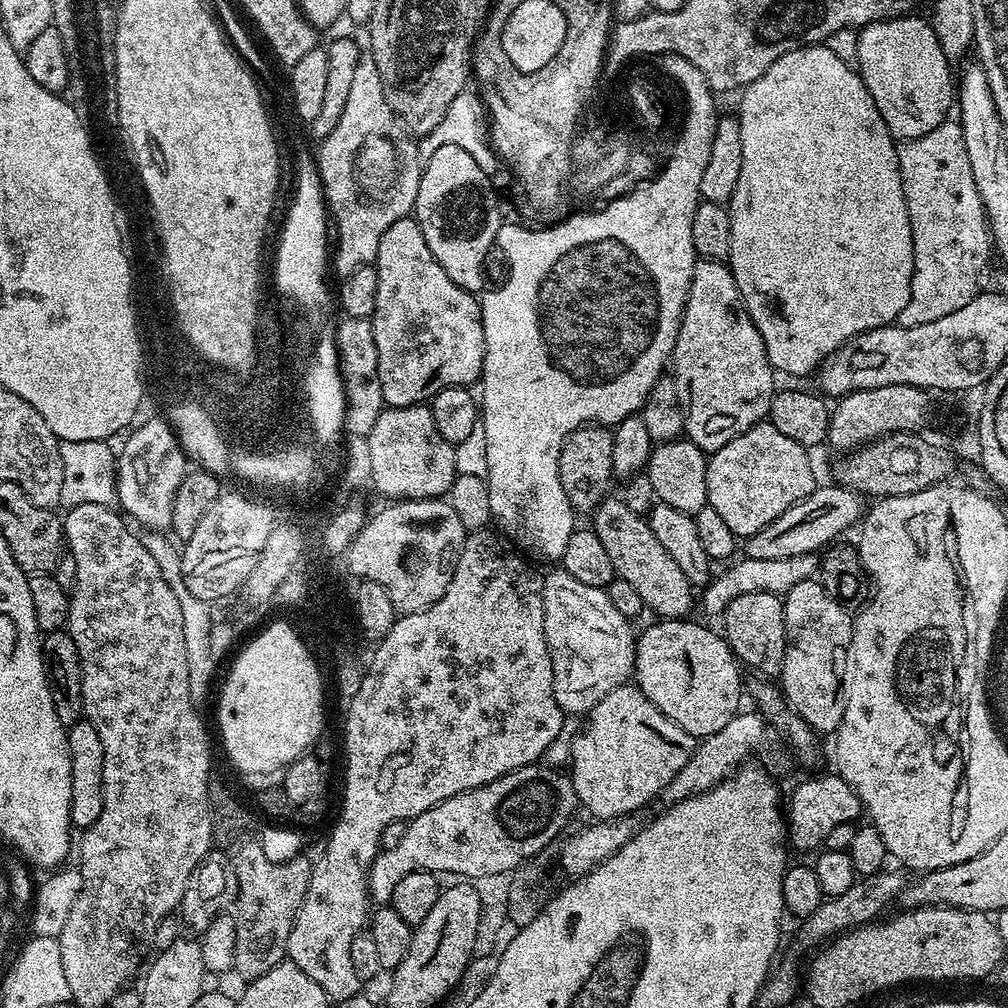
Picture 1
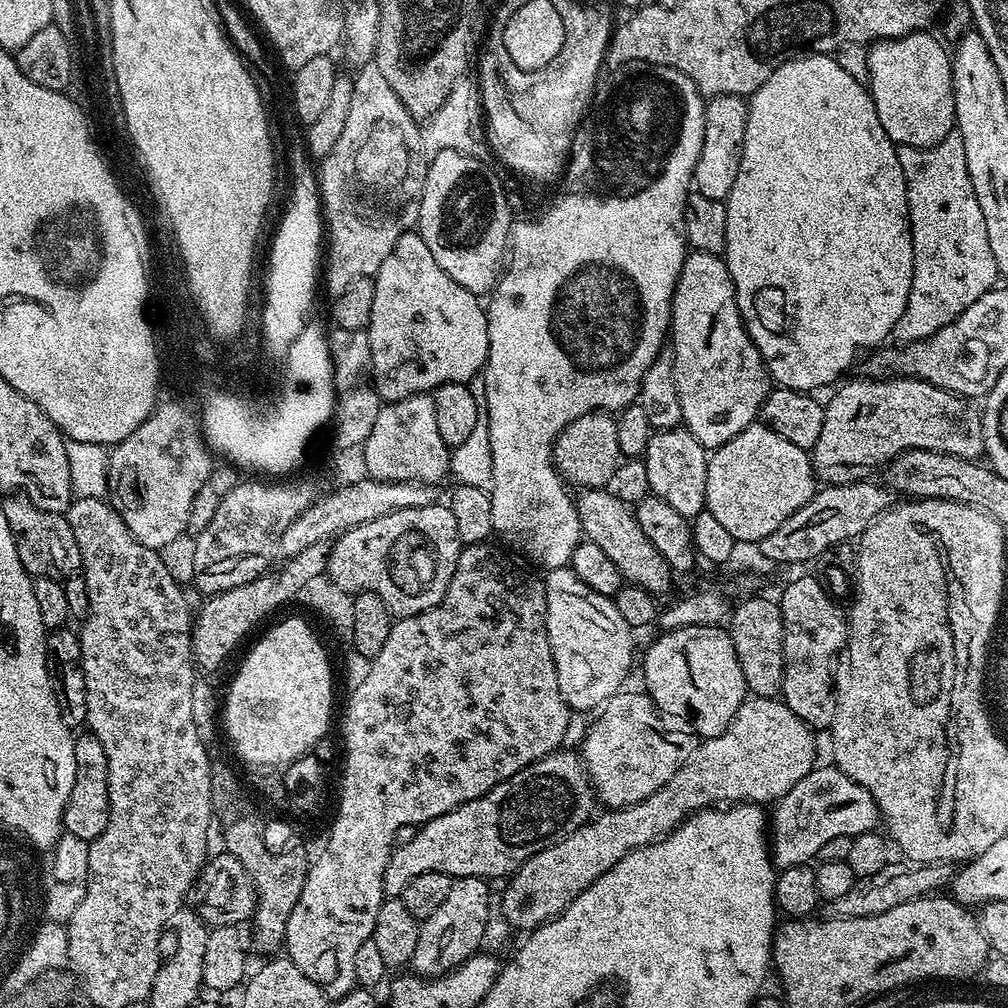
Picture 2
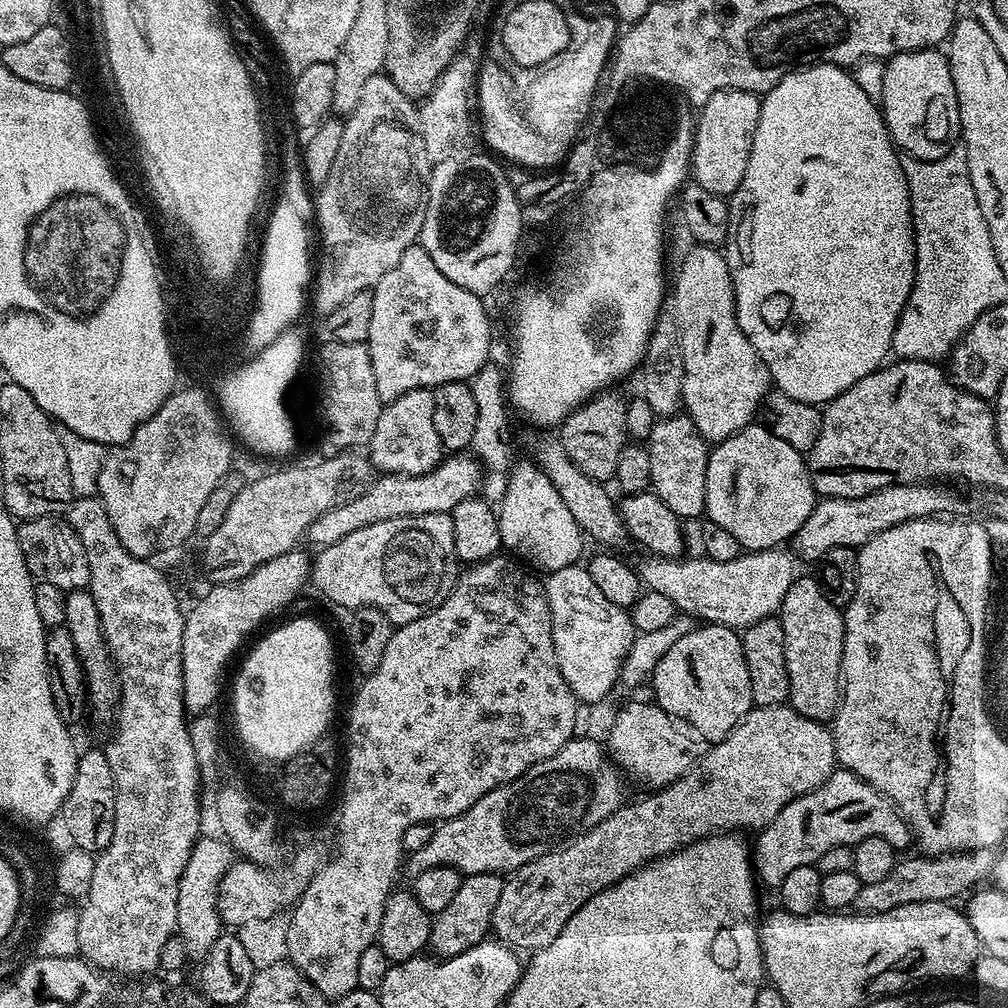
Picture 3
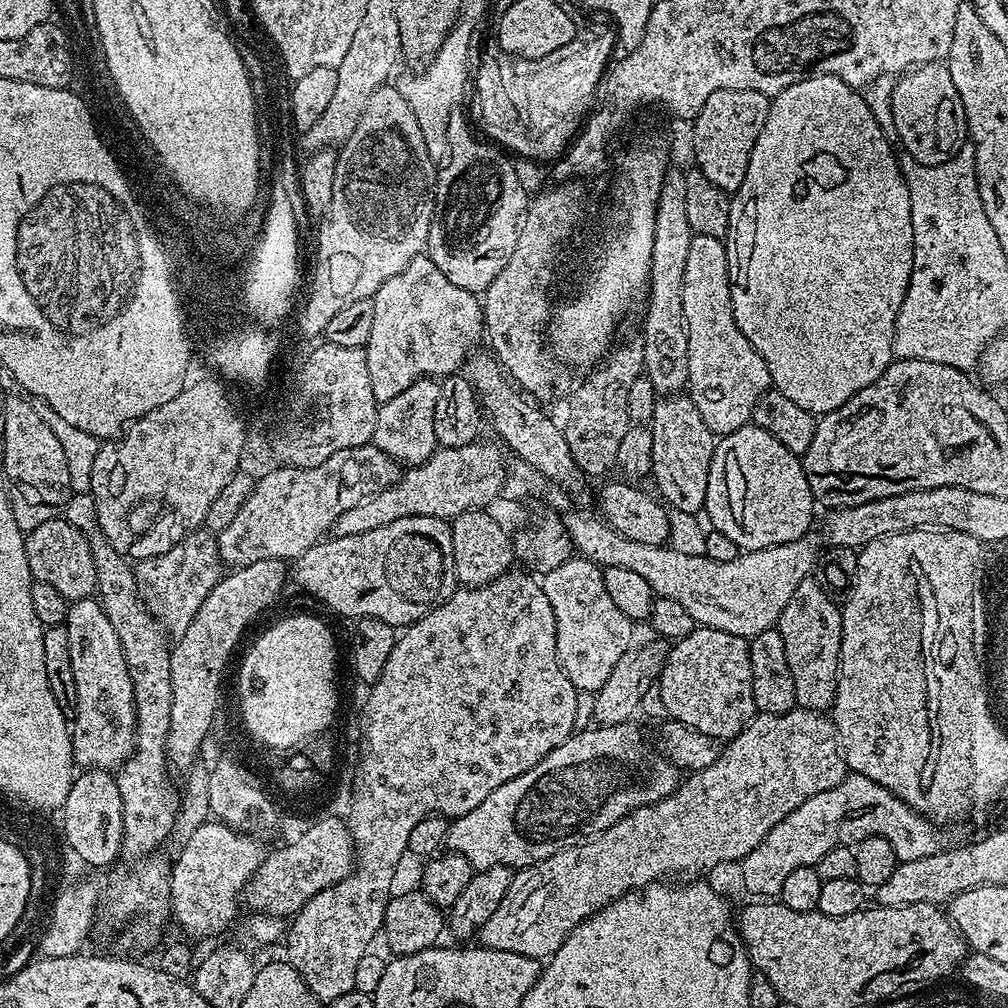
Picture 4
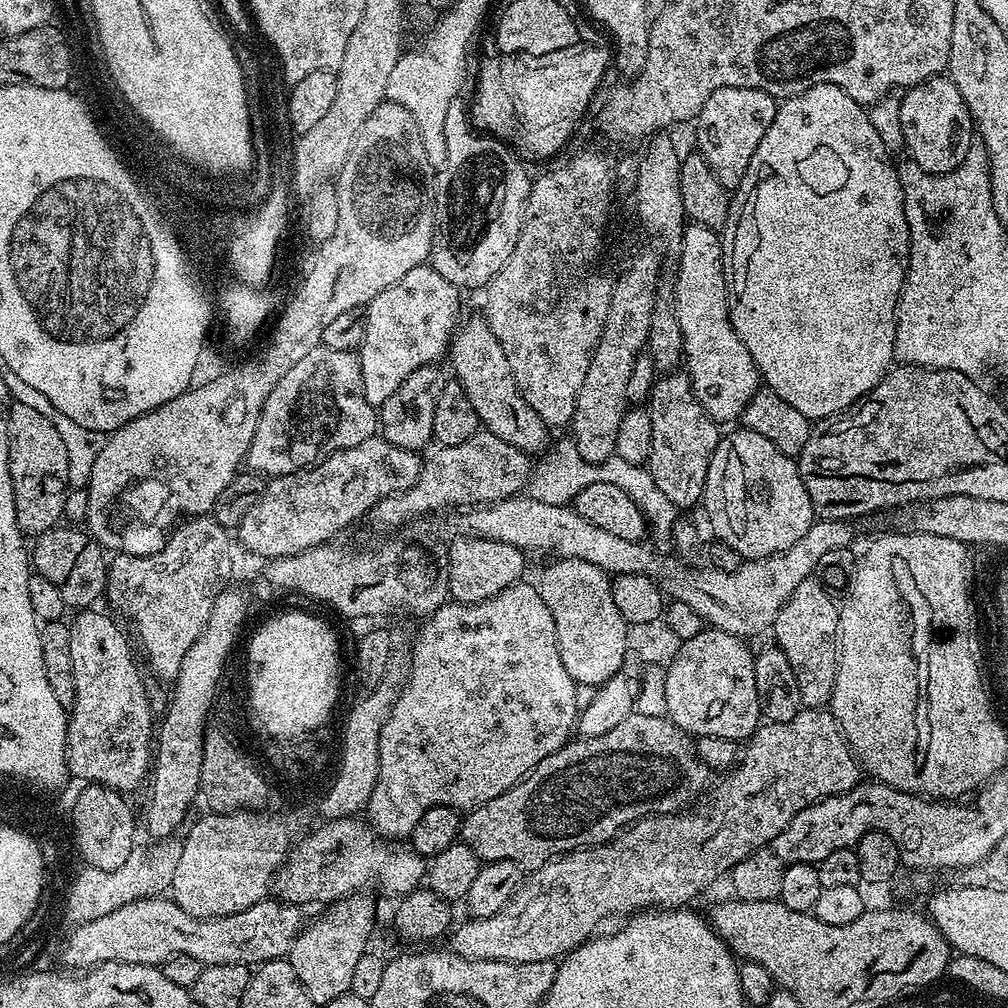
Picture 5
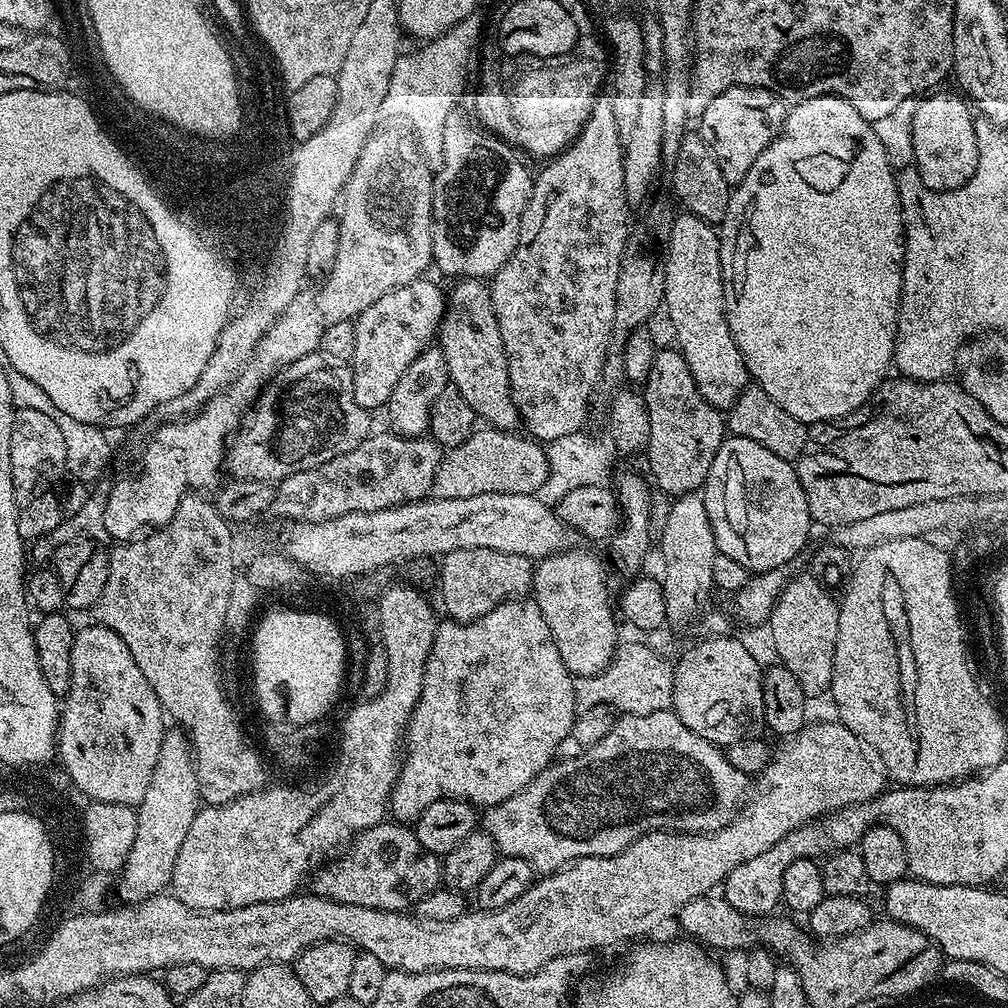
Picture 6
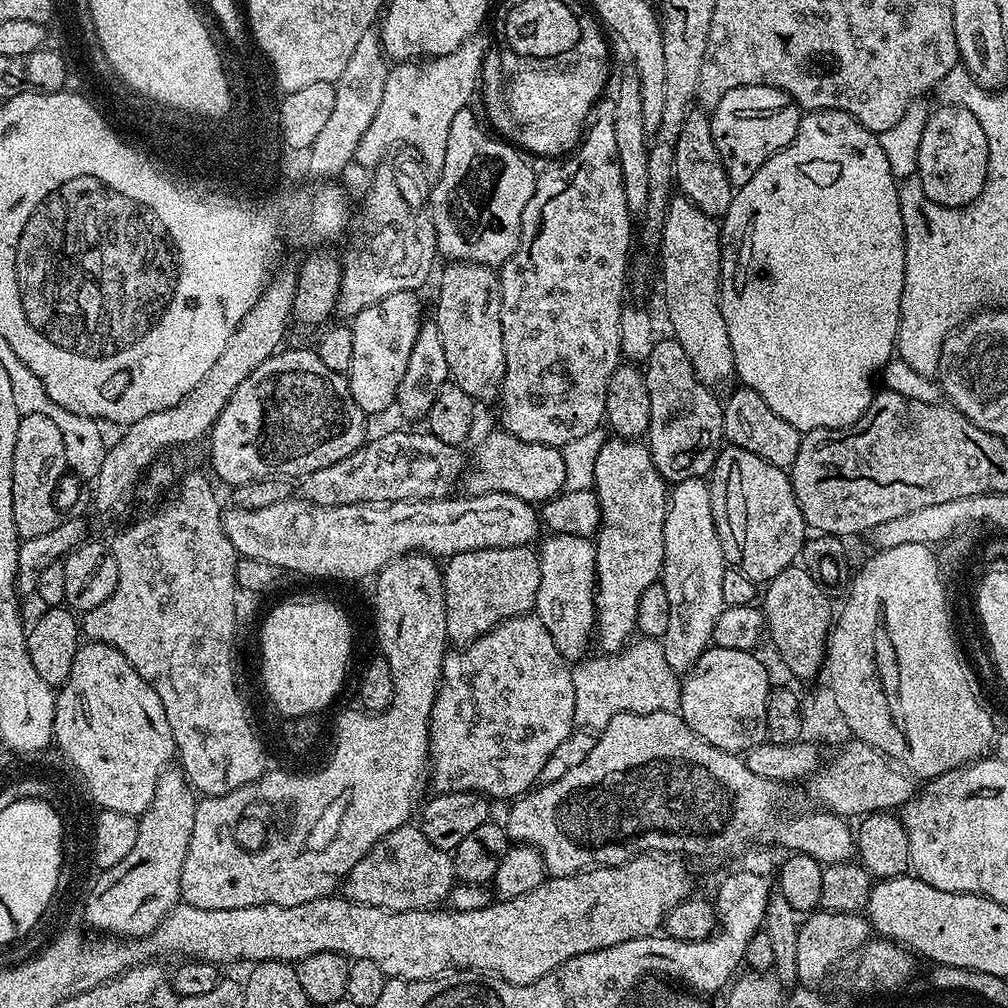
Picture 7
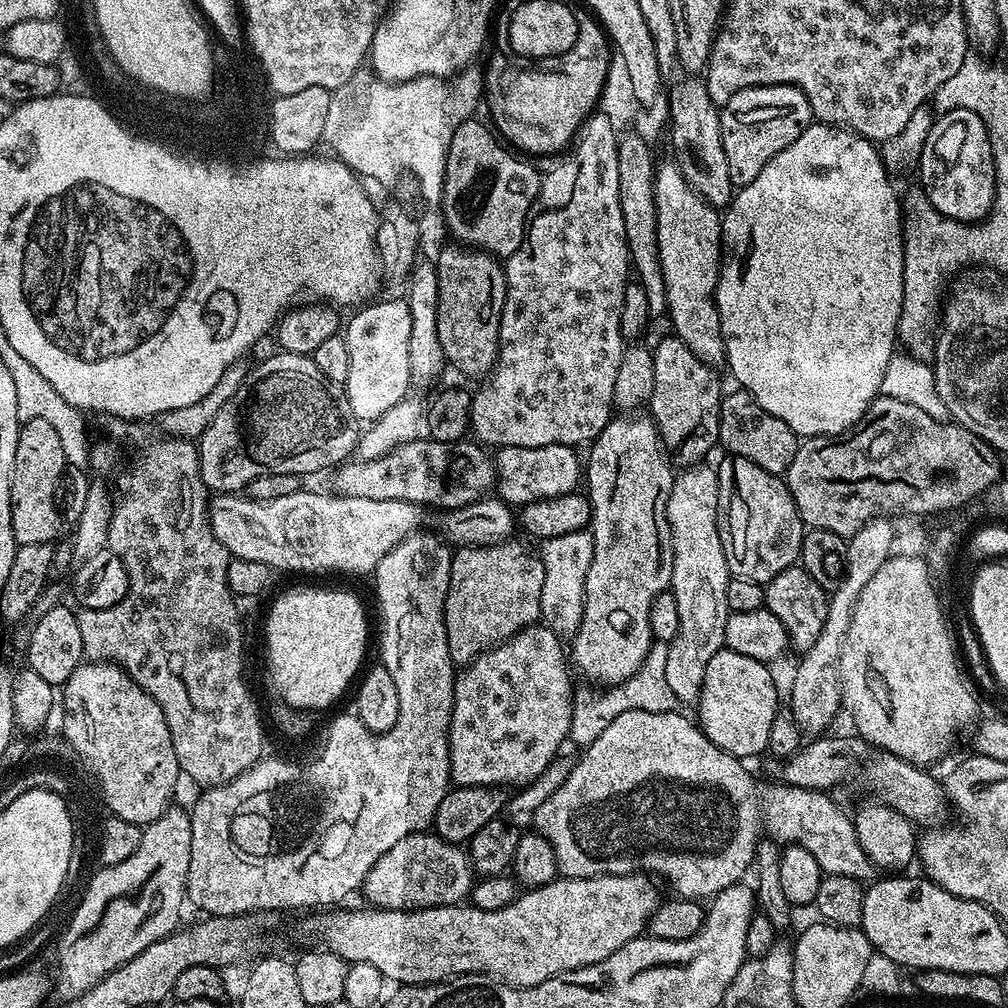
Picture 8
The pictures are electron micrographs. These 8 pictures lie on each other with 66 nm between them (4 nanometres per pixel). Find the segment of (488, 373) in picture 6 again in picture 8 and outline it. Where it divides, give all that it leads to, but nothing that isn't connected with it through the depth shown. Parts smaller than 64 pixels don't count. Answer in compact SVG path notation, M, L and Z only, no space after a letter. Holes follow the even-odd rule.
M452 242L449 248L441 250L437 256L434 256L436 273L438 274L438 342L442 342L442 350L444 351L444 359L449 365L452 364L464 376L480 376L491 372L493 364L496 363L496 355L500 349L500 323L502 322L502 310L504 309L504 299L506 298L506 290L508 283L504 277L504 270L501 261L497 257L467 246L461 246L459 243Z

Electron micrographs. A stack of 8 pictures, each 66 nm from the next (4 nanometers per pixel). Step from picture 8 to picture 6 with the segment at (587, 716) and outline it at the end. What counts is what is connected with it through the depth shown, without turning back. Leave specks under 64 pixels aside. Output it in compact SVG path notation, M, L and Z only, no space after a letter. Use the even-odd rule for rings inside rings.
M645 641L619 643L611 663L598 675L575 676L575 704L585 710L609 703L614 688L614 704L617 711L633 716L654 714L659 710L670 710L673 702L673 665L661 653L651 649Z

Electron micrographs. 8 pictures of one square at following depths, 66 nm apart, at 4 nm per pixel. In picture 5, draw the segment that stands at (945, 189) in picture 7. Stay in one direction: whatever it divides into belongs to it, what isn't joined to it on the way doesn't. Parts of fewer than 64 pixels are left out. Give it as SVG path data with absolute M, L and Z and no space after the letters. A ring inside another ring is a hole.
M944 74L932 76L903 93L900 101L900 121L907 155L918 166L922 166L922 170L932 172L935 176L943 176L946 172L954 171L966 158L966 150L970 150L974 139L972 115L968 112L962 94L958 94L958 86L954 86L954 82Z

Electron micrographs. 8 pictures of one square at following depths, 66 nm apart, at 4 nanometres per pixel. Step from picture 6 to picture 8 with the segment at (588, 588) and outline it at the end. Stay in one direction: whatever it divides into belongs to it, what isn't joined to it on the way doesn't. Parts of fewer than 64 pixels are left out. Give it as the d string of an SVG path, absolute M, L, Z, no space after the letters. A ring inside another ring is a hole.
M591 531L562 534L539 545L538 555L544 567L542 578L542 606L540 620L555 636L571 638L582 622L586 570L590 570L590 558L594 558L594 542Z

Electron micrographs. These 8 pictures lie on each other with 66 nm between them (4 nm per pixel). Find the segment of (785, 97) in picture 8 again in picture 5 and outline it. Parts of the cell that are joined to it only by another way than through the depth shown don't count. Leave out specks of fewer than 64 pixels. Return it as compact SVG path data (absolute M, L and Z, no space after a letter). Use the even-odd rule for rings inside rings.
M719 88L706 98L699 116L694 121L696 127L696 144L701 156L706 158L710 170L714 170L714 178L722 182L722 186L735 190L746 174L746 166L750 166L750 158L754 158L754 150L758 150L758 142L762 142L762 134L770 130L770 122L774 122L774 114L778 107L777 97L757 88Z

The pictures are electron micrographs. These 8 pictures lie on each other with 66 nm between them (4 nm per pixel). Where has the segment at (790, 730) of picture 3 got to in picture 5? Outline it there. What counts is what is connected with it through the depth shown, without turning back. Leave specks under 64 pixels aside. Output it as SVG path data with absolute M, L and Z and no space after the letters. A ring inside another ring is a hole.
M804 708L794 718L790 718L790 722L782 722L781 724L761 723L760 727L756 729L756 733L748 737L746 747L748 747L748 753L745 756L743 753L739 763L727 773L727 776L729 775L728 781L720 788L720 797L717 798L716 804L721 808L721 812L717 820L707 820L704 816L688 816L689 814L646 816L644 819L636 821L635 824L629 824L620 835L615 836L612 840L607 840L604 844L594 844L591 848L578 848L574 852L566 852L563 856L558 856L548 864L542 865L541 868L529 871L521 879L520 889L508 899L506 906L502 906L502 910L498 914L468 918L468 921L460 929L457 927L450 936L450 941L452 940L451 951L462 958L470 958L471 960L497 960L498 962L514 962L515 964L556 960L567 956L579 944L585 944L588 940L591 940L593 936L597 935L599 928L596 927L603 920L610 919L611 916L628 918L645 910L667 910L691 905L691 900L699 892L706 891L723 872L724 875L731 873L733 866L742 862L742 858L746 858L752 852L757 852L763 844L769 844L782 830L786 830L786 826L799 812L806 810L811 804L817 804L819 800L824 800L828 796L841 796L843 792L848 792L856 787L862 780L862 776L860 776L861 765L858 763L856 753L852 751L848 741L844 739L844 734L840 731L840 726L833 718L831 711L824 708Z

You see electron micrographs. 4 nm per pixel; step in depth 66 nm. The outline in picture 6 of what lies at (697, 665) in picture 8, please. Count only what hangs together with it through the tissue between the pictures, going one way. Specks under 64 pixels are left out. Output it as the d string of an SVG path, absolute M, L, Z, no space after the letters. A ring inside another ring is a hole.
M689 494L677 496L671 501L672 506L667 509L667 516L662 523L660 536L658 532L658 548L660 544L660 556L664 559L664 597L666 598L667 623L673 629L684 628L690 625L701 615L700 607L708 600L708 591L713 591L714 585L714 558L718 554L714 530L710 526L710 518L706 514L703 495Z

